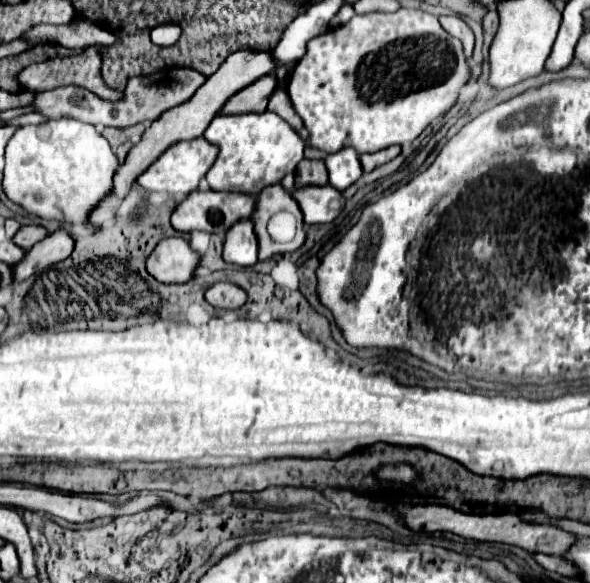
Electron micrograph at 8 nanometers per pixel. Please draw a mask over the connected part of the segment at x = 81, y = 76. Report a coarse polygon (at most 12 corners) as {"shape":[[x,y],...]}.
{"shape":[[96,47],[34,63],[18,75],[34,93],[78,85],[122,99],[100,77]]}

